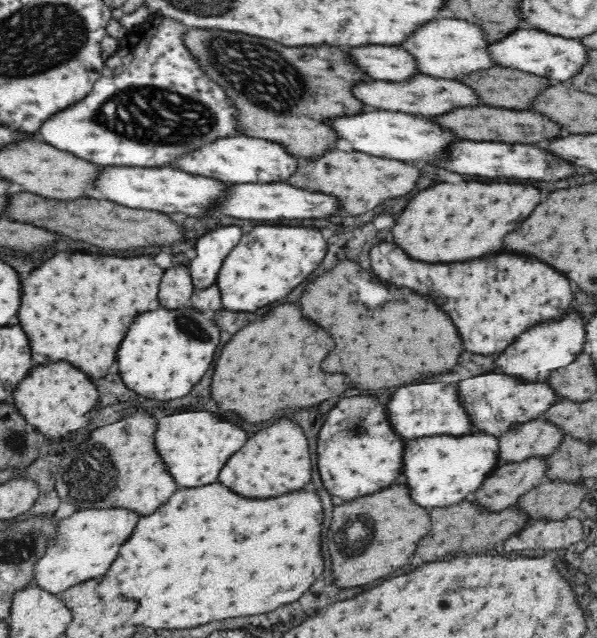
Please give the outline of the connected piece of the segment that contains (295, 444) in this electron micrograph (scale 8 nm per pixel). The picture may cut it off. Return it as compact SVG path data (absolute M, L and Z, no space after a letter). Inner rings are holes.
M283 418L273 426L257 432L219 472L219 482L227 486L231 492L251 498L251 500L267 500L277 498L289 492L301 490L311 480L311 456L307 448L307 440L297 424Z

